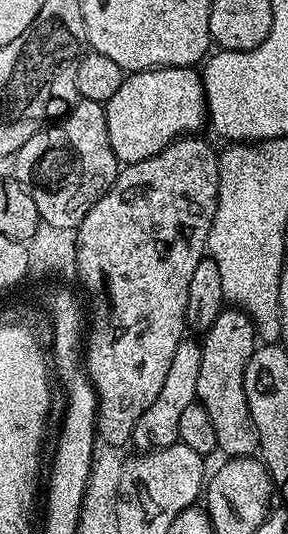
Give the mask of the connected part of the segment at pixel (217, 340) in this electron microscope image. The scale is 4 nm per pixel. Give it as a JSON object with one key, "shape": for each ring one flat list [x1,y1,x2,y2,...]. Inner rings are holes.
{"shape":[[232,306,226,307,203,333,201,361,199,362,199,386,197,398,211,418,215,430,217,452,226,457,251,456,258,451,257,431,253,415,247,406,247,394,243,390,243,374,254,348,258,347,257,331,246,312]]}

